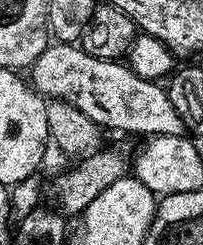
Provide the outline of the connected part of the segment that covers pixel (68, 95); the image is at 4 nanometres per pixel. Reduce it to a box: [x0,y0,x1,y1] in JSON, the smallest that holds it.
[28,43,183,138]

